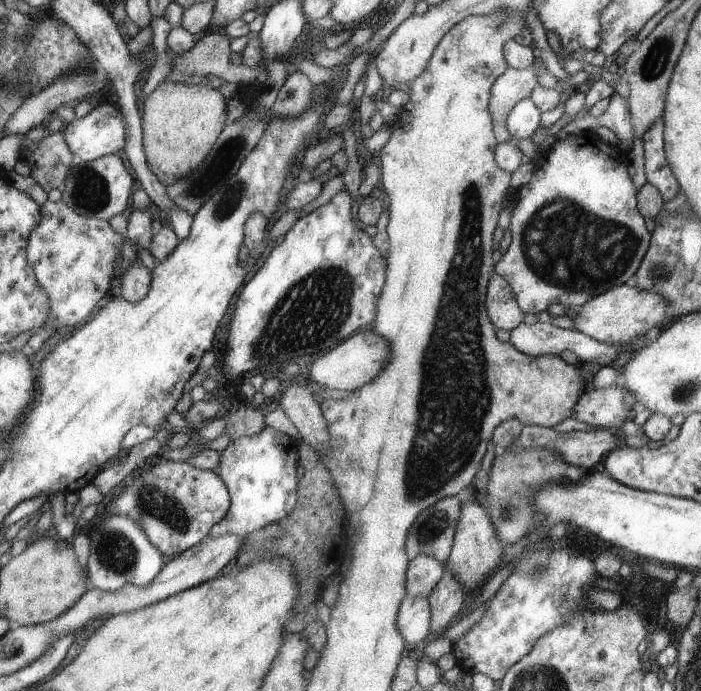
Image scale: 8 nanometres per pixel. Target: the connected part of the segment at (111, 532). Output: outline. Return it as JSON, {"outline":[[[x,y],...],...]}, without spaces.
{"outline":[[[124,515],[102,516],[92,522],[92,530],[87,535],[91,549],[85,568],[94,589],[114,592],[124,585],[145,587],[155,580],[164,566],[159,547],[148,538],[136,519]]]}

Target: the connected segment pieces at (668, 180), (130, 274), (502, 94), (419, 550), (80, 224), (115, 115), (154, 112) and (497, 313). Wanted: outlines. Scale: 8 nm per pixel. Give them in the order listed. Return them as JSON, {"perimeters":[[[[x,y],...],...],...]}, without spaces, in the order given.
{"perimeters":[[[[662,116],[641,138],[644,142],[647,182],[660,191],[664,203],[682,192],[679,179],[667,161],[665,125]]],[[[138,258],[122,271],[116,294],[127,301],[140,302],[150,290],[151,278],[151,270]]],[[[533,66],[526,70],[508,68],[495,82],[491,90],[490,112],[499,143],[514,138],[507,127],[507,116],[522,99],[530,98],[538,85]]],[[[458,496],[446,497],[429,506],[415,518],[414,524],[410,528],[410,538],[408,538],[408,558],[412,560],[418,555],[426,555],[435,558],[438,562],[445,563],[448,560],[457,522],[459,521],[463,502]]],[[[63,200],[58,203],[47,201],[42,205],[40,220],[28,236],[26,256],[34,265],[38,286],[50,299],[48,326],[55,326],[55,329],[76,326],[90,318],[94,306],[110,288],[120,248],[122,236],[110,228],[108,221],[76,214]]],[[[100,103],[83,118],[73,119],[62,128],[62,134],[66,136],[67,145],[74,152],[77,160],[92,162],[106,155],[117,155],[127,144],[127,123],[124,115],[120,112],[118,104]]],[[[166,81],[145,98],[143,149],[150,170],[165,187],[203,164],[226,126],[226,106],[218,88],[212,90],[208,84],[190,86]]],[[[493,274],[487,286],[486,307],[495,328],[511,331],[523,324],[524,311],[519,306],[510,283],[499,274]]]]}

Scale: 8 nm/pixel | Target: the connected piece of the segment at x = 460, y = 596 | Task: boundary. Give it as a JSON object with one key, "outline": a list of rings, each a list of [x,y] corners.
{"outline":[[[446,569],[435,589],[427,596],[431,606],[431,631],[434,637],[444,636],[444,632],[457,623],[465,597],[466,587]]]}

